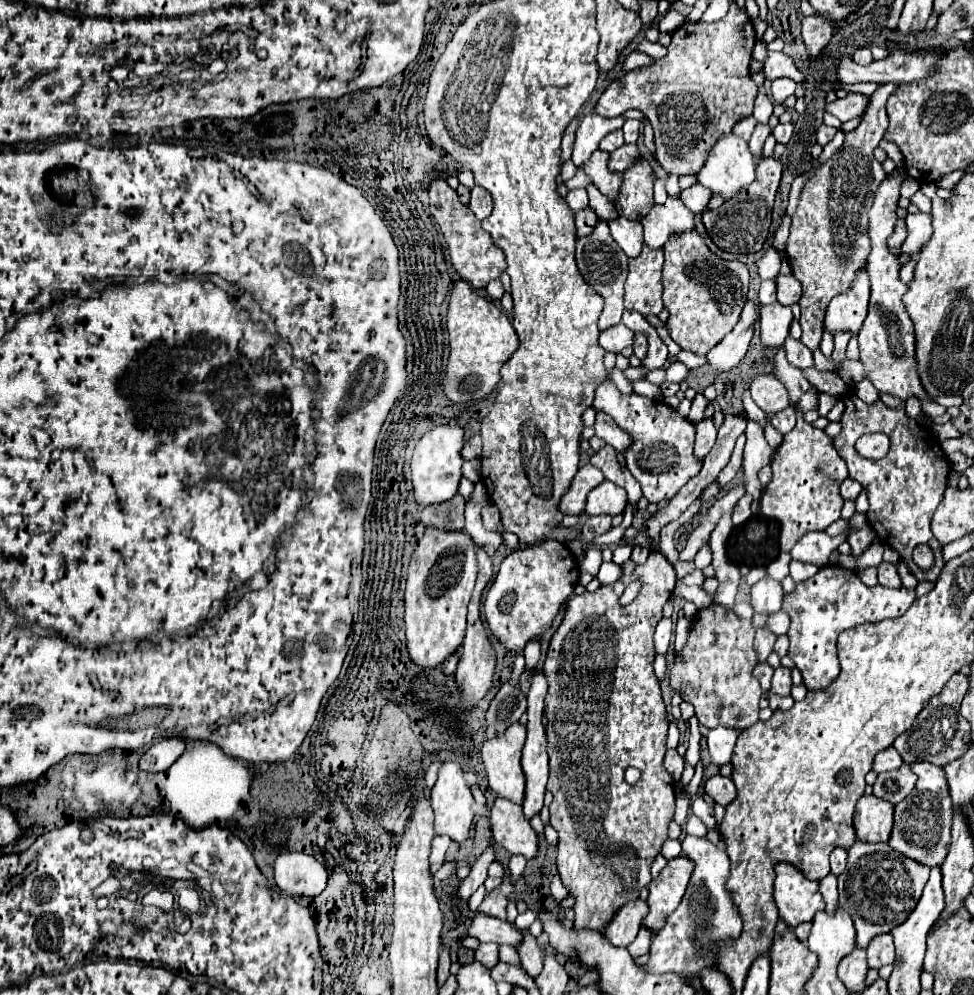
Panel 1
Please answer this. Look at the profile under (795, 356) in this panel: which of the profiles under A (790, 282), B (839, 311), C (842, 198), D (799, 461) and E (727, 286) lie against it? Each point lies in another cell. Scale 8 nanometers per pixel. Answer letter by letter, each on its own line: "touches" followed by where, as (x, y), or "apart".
A: apart
B: apart
C: touches (805, 345)
D: apart
E: apart

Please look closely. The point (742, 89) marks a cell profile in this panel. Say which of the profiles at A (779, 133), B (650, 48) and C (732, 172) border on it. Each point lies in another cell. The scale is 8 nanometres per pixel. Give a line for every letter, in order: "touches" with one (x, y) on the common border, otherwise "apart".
A: apart
B: touches (663, 56)
C: touches (709, 151)

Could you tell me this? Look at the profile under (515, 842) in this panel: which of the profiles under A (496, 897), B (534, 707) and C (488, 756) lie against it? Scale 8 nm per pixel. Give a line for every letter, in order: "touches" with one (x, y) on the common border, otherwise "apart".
A: apart
B: touches (523, 812)
C: touches (508, 799)

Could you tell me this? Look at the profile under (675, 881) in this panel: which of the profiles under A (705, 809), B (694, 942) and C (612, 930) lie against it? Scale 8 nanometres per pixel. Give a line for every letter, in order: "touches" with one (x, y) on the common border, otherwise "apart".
A: apart
B: touches (683, 894)
C: touches (645, 914)

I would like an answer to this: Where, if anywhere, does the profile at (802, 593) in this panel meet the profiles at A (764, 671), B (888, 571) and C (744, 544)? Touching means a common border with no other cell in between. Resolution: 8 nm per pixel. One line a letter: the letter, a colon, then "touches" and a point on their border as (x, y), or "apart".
A: apart
B: touches (889, 587)
C: apart

